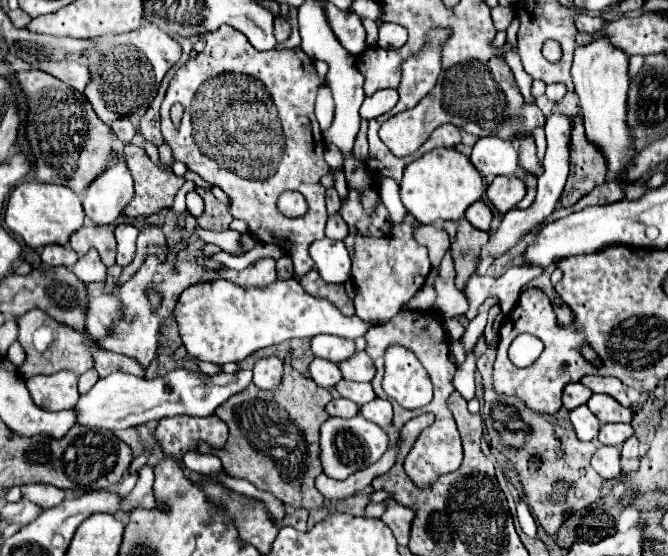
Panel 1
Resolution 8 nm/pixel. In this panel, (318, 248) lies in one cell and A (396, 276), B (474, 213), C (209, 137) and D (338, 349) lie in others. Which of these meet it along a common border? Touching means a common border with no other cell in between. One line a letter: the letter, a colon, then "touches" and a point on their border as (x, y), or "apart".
A: touches (350, 259)
B: apart
C: touches (309, 252)
D: apart

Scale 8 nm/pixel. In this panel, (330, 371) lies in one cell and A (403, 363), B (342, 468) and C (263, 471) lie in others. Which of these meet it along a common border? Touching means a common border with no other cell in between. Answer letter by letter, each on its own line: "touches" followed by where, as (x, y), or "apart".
A: apart
B: apart
C: touches (318, 383)

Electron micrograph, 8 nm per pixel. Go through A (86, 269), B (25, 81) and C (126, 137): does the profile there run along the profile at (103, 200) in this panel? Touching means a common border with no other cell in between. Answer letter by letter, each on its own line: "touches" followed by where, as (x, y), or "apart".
A: apart
B: touches (99, 176)
C: apart

